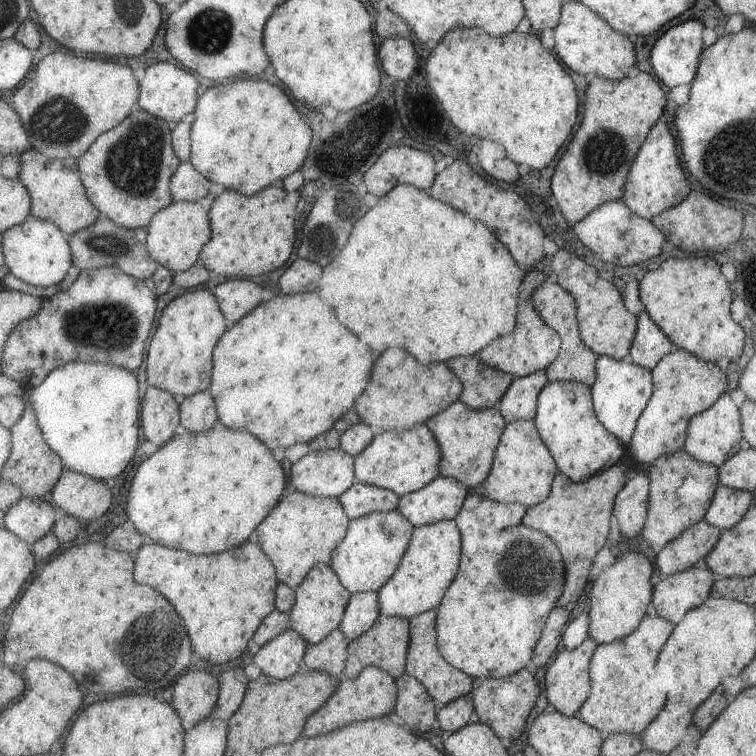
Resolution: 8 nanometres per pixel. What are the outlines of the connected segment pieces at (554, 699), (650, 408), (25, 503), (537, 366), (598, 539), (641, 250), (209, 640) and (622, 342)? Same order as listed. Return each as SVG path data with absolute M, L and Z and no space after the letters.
M587 638L573 650L561 650L546 670L546 699L566 717L573 717L589 694L588 668L595 647L594 640Z
M683 349L668 352L650 371L651 398L637 419L628 447L633 460L643 464L681 449L689 419L709 408L721 393L727 392L726 374L715 363L701 360Z
M23 497L6 511L5 527L32 546L56 526L56 507L43 498Z
M531 268L524 273L524 277L518 286L518 303L516 323L513 330L505 335L493 339L487 347L483 347L477 355L481 361L493 368L509 373L513 378L522 377L535 371L543 371L547 368L560 349L560 336L537 314L534 309L531 293L546 279L546 275Z
M619 459L603 472L593 474L578 483L557 471L550 486L549 496L526 508L522 523L544 532L557 545L564 560L564 589L558 598L557 606L569 608L583 594L583 588L589 580L593 557L603 546L610 529L609 517L612 514L615 495L631 476L632 471L628 472L628 468L625 460Z
M621 200L607 201L591 209L582 219L570 225L574 236L603 262L626 267L646 264L652 256L661 252L661 244L665 240L651 221L631 212Z
M247 541L240 547L214 555L194 555L178 551L159 543L143 545L135 555L134 576L142 585L156 588L166 596L184 618L190 638L201 662L209 660L213 664L223 664L237 660L245 650L252 647L252 638L276 608L280 578L274 562L260 543Z
M558 249L551 258L550 267L555 273L556 283L576 302L576 319L581 340L596 355L626 359L636 331L636 316L623 307L622 295L617 288L599 277L596 268L567 250Z

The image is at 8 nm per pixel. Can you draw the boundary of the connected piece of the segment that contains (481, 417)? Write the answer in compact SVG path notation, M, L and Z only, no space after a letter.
M460 399L448 404L440 413L432 416L427 422L429 428L436 434L437 442L441 447L440 475L421 490L400 497L398 508L412 523L418 527L439 522L440 520L453 519L459 514L464 500L467 498L471 488L481 484L495 462L496 448L499 446L500 436L506 425L504 417L496 406L482 409L469 408Z

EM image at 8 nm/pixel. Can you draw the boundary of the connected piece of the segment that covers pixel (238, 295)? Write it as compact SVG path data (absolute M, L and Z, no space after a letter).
M229 278L210 290L220 302L221 310L233 328L239 320L263 303L263 285L254 279Z

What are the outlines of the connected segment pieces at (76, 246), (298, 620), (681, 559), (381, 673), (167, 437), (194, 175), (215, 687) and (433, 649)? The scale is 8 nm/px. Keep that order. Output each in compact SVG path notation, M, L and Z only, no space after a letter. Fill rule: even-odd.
M102 217L94 225L76 232L70 236L74 264L81 270L91 270L101 267L121 267L127 274L147 281L156 274L157 267L160 266L148 254L146 246L148 242L148 228L128 229L114 222L113 219Z
M317 563L307 578L296 588L296 606L292 610L291 629L304 636L311 645L325 640L333 631L340 628L352 592L341 582L337 571L330 564Z
M703 520L686 528L656 553L655 566L661 578L691 568L699 558L709 554L719 537L720 529Z
M376 666L365 667L364 671L355 680L342 677L341 681L342 683L336 694L319 711L308 718L305 736L327 734L331 730L343 728L343 726L351 723L381 718L396 712L400 690L396 678L385 669Z
M147 386L142 404L142 432L147 440L165 446L182 431L180 399L165 389Z
M181 161L172 176L171 192L175 201L200 201L212 187L212 180L197 170L190 161Z
M199 670L181 675L175 682L172 705L183 722L200 723L213 716L220 700L220 677Z
M438 609L413 617L410 623L412 624L412 643L408 650L407 672L416 676L428 688L429 694L439 706L469 694L472 690L473 678L450 665L442 656L438 644Z

